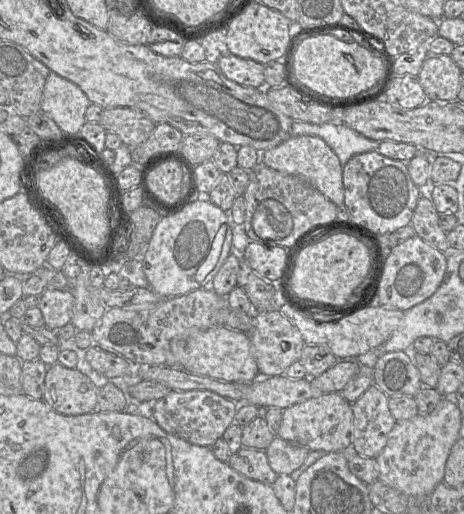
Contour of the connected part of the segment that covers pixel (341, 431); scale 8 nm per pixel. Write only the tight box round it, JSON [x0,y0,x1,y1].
[280,393,353,453]

